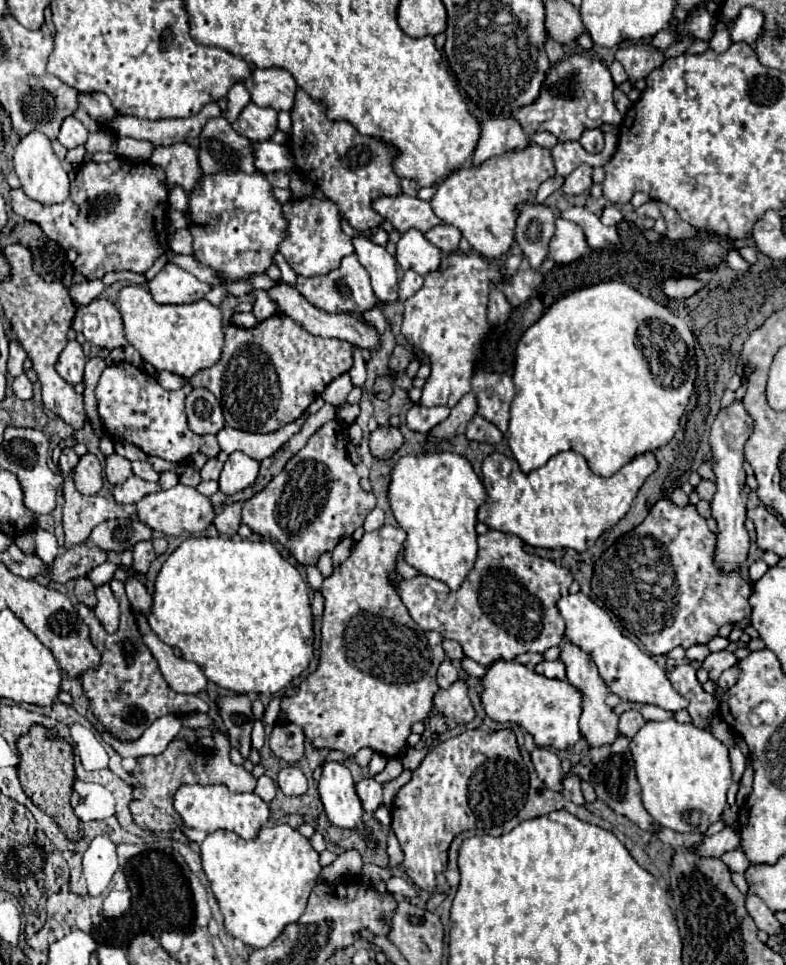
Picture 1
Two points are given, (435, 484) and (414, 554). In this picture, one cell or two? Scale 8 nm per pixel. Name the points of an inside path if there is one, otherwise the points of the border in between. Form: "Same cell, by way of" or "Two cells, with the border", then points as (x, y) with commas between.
Same cell, by way of (415, 518)

